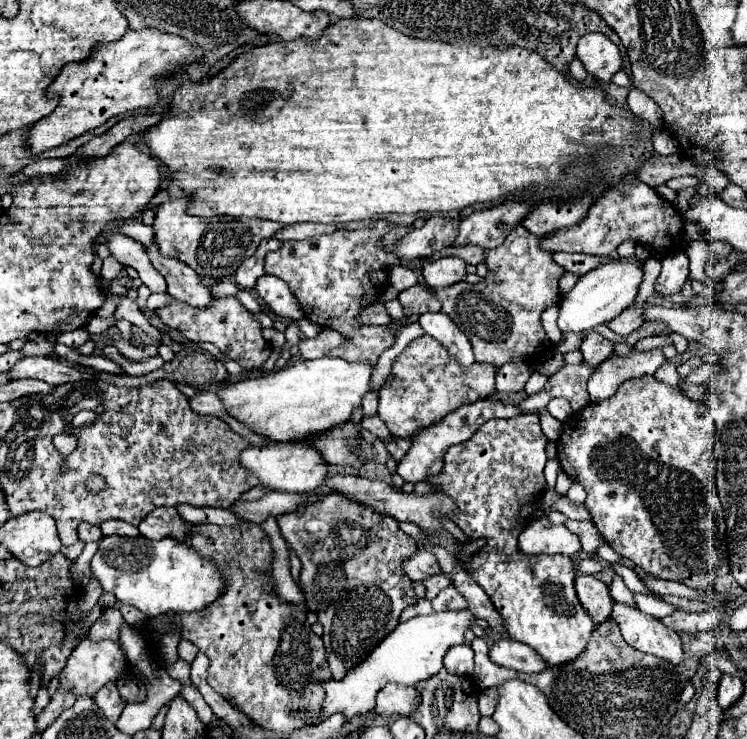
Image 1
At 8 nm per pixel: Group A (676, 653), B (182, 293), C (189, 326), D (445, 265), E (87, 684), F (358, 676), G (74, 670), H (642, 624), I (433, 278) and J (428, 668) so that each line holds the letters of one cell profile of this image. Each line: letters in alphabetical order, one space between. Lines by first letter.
A H
B
C
D I
E G
F J

